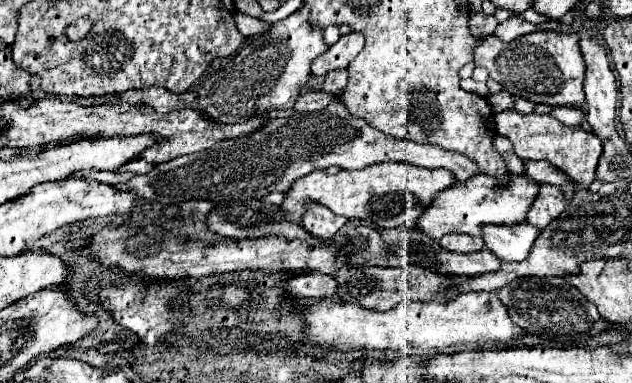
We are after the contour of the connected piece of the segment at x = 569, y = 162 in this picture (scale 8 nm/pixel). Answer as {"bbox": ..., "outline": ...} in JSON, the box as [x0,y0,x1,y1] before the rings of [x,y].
{"bbox":[495,109,603,187],"outline":[[[513,109],[495,115],[495,127],[499,135],[507,137],[513,143],[515,153],[523,161],[529,161],[529,159],[549,161],[555,167],[559,167],[563,173],[567,173],[581,187],[589,187],[595,181],[595,169],[597,169],[603,145],[599,137],[595,137],[593,133],[587,133],[583,127],[571,129],[559,123],[557,119],[553,119],[551,115],[537,115],[537,113],[523,115]]]}

